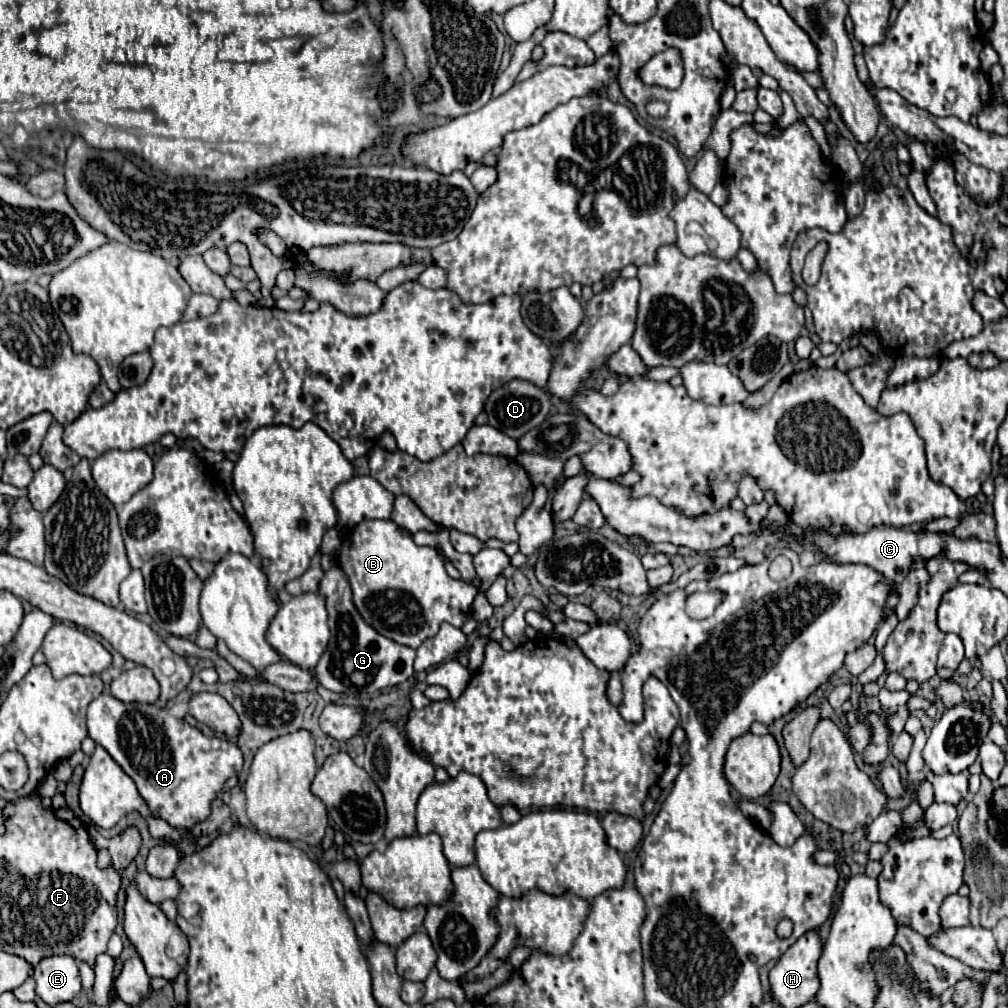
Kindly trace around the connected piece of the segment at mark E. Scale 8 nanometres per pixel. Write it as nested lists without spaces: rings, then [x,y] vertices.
[[[52,955],[40,959],[34,965],[32,977],[36,981],[36,995],[48,1005],[74,1001],[82,991],[80,971],[70,955]]]

